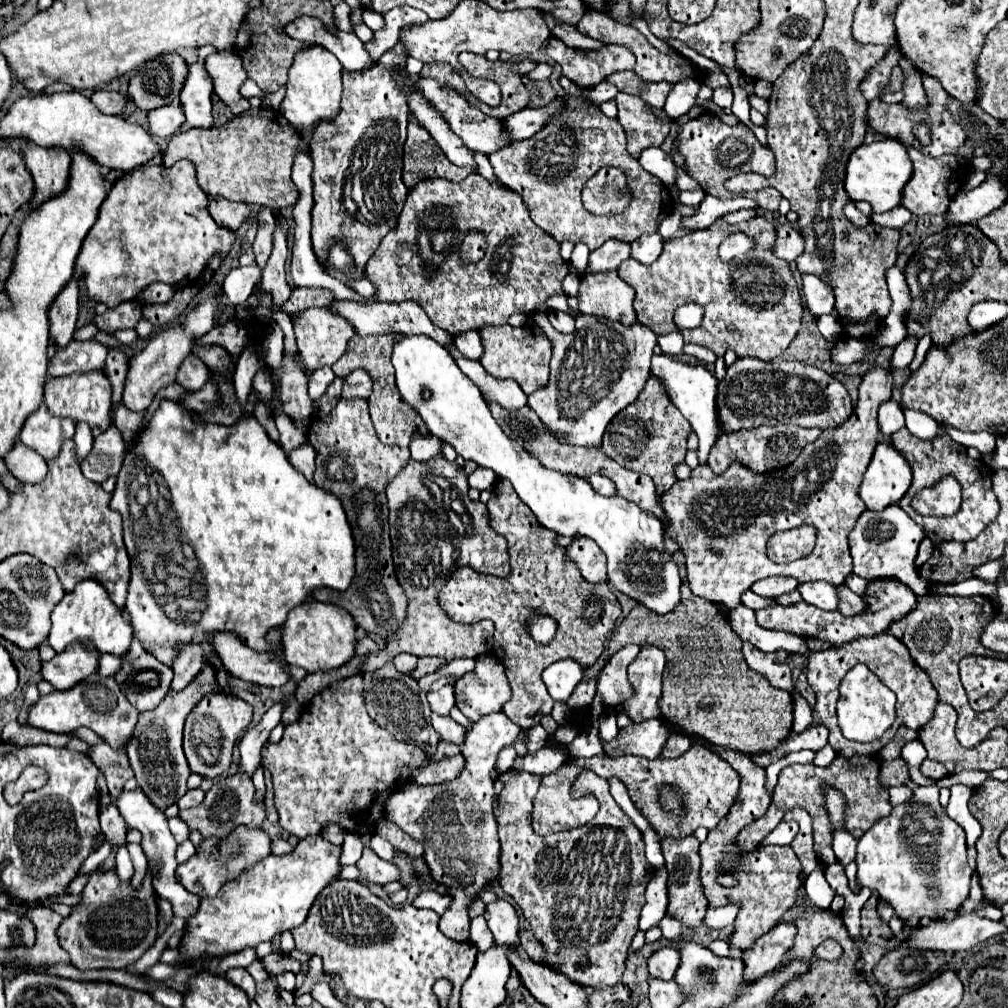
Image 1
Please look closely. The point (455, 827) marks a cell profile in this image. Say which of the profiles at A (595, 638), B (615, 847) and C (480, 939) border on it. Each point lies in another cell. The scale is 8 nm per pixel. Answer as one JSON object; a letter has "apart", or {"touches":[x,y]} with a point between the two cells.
{"A":{"touches":[511,719]},"B":{"touches":[497,829]},"C":{"touches":[469,929]}}

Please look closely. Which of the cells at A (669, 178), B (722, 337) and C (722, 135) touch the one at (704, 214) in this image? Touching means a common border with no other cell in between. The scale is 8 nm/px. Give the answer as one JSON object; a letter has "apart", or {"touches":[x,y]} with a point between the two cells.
{"A":"apart","B":{"touches":[701,228]},"C":{"touches":[720,197]}}

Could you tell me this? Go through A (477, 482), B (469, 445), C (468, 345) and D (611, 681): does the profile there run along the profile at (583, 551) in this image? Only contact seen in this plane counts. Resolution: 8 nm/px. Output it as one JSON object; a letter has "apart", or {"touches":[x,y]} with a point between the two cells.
{"A":"apart","B":{"touches":[601,550]},"C":"apart","D":"apart"}

